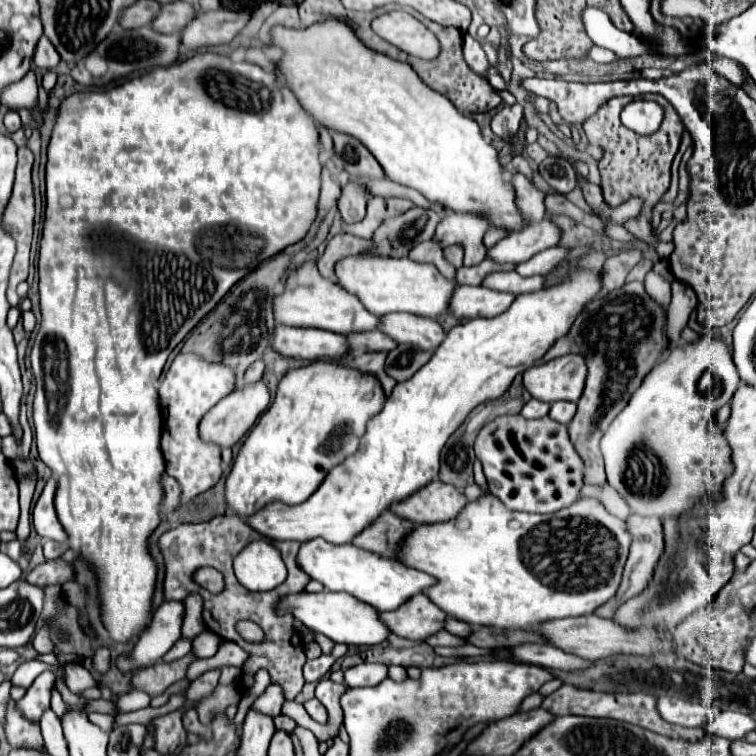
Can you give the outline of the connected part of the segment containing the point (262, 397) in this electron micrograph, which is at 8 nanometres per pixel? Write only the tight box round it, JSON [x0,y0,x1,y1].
[202,380,270,446]

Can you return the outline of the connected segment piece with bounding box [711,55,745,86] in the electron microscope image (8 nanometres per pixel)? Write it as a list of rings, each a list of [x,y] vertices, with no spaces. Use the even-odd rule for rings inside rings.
[[[718,55],[717,59],[711,62],[711,66],[714,68],[714,71],[735,86],[744,86],[745,79],[742,75],[742,69],[733,59]]]

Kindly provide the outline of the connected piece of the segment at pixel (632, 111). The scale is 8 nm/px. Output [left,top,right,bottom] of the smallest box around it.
[621,100,664,134]

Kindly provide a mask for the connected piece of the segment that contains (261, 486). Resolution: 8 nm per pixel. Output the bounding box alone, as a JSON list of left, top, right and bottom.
[226,362,384,520]

